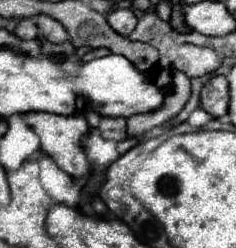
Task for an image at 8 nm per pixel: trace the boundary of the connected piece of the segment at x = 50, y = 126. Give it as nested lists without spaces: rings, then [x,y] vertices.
[[[78,96],[76,98],[76,112],[74,114],[68,114],[68,116],[62,116],[62,114],[50,114],[50,112],[28,112],[28,114],[20,114],[20,118],[24,118],[24,122],[28,122],[28,126],[32,126],[32,130],[38,134],[40,138],[40,150],[50,156],[56,166],[60,170],[64,170],[70,178],[78,180],[78,178],[84,178],[88,174],[88,156],[84,154],[84,148],[82,148],[82,138],[88,136],[88,130],[90,130],[90,124],[86,120],[86,114],[84,114],[84,98]]]

